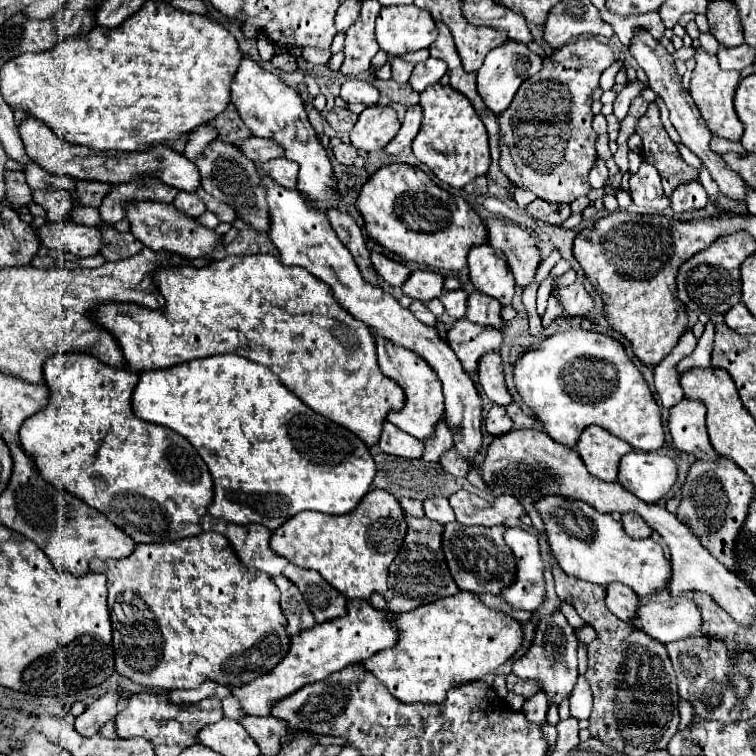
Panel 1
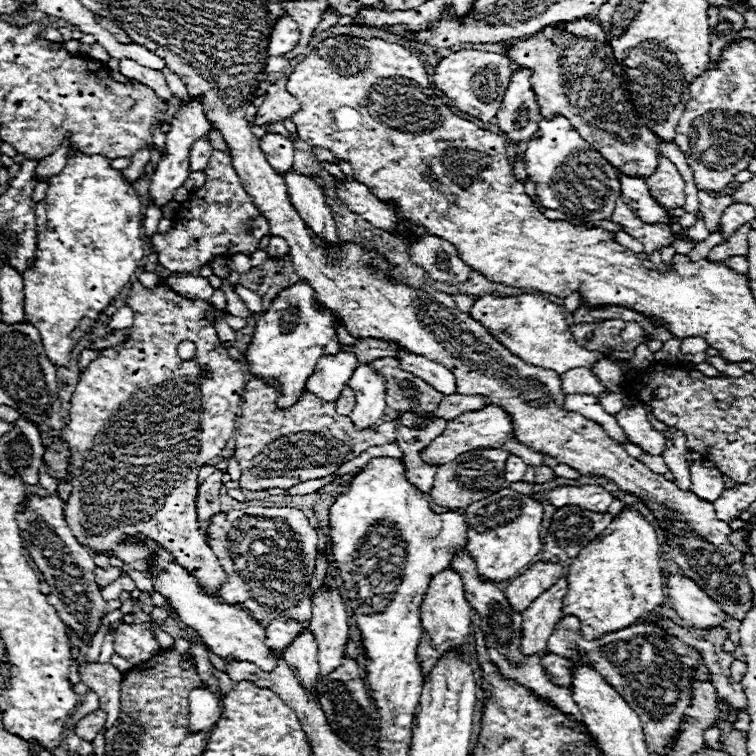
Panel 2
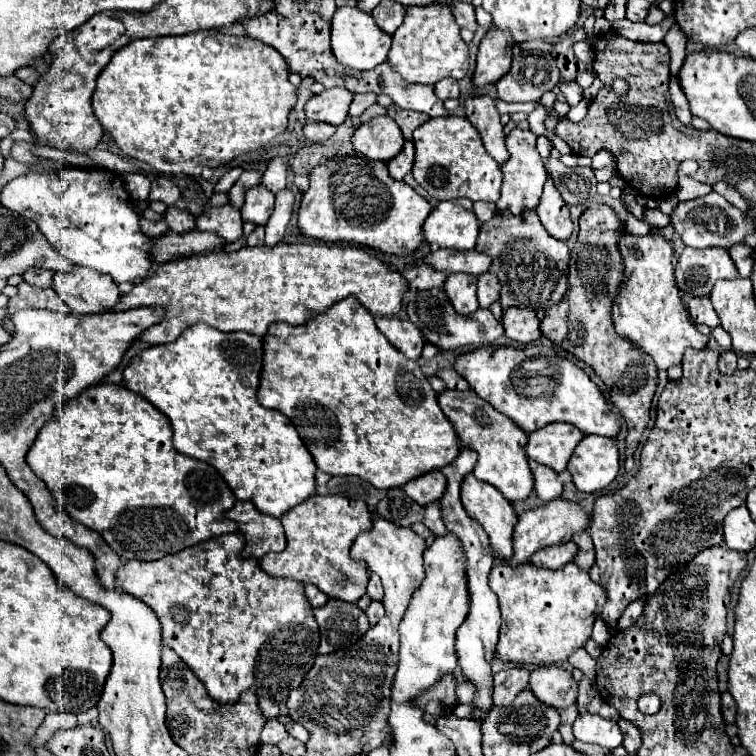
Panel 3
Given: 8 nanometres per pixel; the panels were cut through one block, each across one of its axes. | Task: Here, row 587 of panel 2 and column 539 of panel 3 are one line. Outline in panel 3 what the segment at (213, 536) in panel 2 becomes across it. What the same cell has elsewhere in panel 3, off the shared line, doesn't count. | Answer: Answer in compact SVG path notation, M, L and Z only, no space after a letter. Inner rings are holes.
M496 212L480 226L476 250L486 252L492 258L490 274L496 274L502 284L500 304L504 310L510 306L548 310L566 294L570 250L566 242L554 240L542 228L536 212L524 212L522 216L514 216L512 212Z

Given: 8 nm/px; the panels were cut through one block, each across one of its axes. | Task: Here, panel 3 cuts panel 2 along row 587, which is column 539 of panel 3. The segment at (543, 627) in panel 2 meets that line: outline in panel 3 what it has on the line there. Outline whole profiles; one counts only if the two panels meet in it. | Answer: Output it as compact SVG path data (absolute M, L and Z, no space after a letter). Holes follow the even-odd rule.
M570 540L566 544L536 552L536 556L532 556L532 562L540 568L556 570L556 568L564 568L568 562L574 562L574 552L578 552L578 546Z

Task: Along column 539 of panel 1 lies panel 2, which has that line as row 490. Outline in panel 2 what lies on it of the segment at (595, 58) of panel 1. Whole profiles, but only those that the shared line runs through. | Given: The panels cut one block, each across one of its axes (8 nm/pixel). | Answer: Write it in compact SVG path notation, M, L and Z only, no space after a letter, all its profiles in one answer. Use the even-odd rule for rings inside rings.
M136 280L130 286L126 304L134 310L130 338L122 346L106 348L98 360L90 362L80 374L80 380L72 392L68 416L70 424L62 436L72 446L70 450L74 456L70 470L78 478L72 480L72 494L64 506L64 514L80 544L96 552L112 550L120 560L140 572L144 572L148 566L148 548L138 544L124 546L118 544L118 540L144 532L160 542L162 548L172 552L172 556L192 576L196 576L210 594L216 594L216 588L226 580L226 572L206 544L204 532L198 524L198 472L210 458L224 450L226 442L234 434L248 366L228 356L214 330L216 310L208 302L188 300L176 294L166 286L164 280L152 290L146 290ZM182 340L192 340L196 344L196 362L212 372L210 378L202 380L198 366L194 362L184 362L176 354L176 346Z

